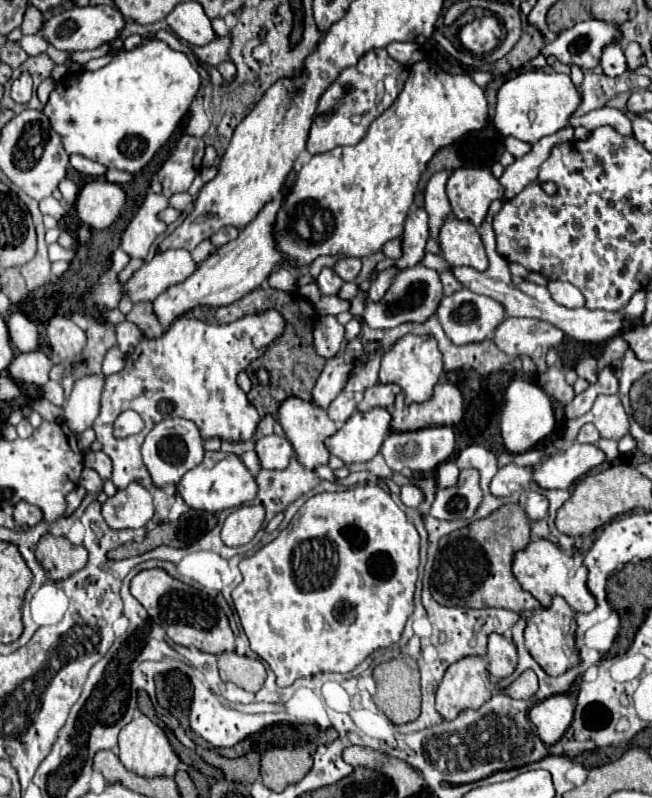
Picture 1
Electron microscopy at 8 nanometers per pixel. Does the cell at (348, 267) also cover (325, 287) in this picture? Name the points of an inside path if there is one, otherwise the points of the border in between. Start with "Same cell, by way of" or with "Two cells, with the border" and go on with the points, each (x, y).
Two cells, with the border (333, 268), (333, 270), (342, 278), (342, 281), (345, 282)

